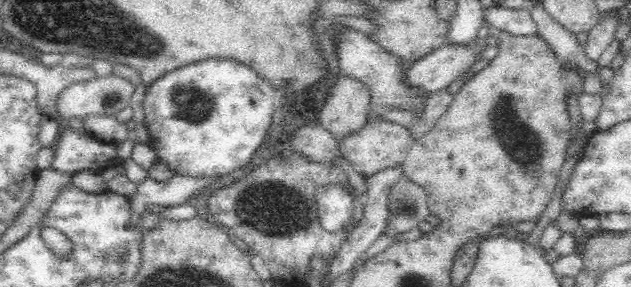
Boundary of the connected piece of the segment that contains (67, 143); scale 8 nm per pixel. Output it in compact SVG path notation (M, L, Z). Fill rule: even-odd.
M63 128L58 138L57 151L53 159L53 169L72 173L75 170L98 171L117 161L119 140L97 139L86 130Z

